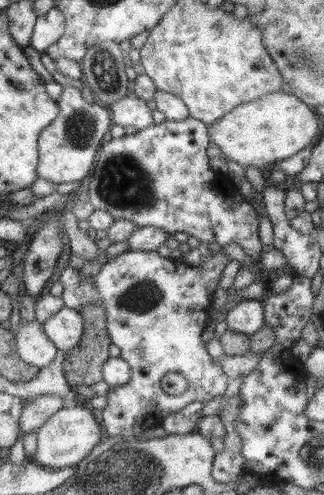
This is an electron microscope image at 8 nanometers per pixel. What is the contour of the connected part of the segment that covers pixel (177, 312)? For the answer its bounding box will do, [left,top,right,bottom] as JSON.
[93,250,229,438]

